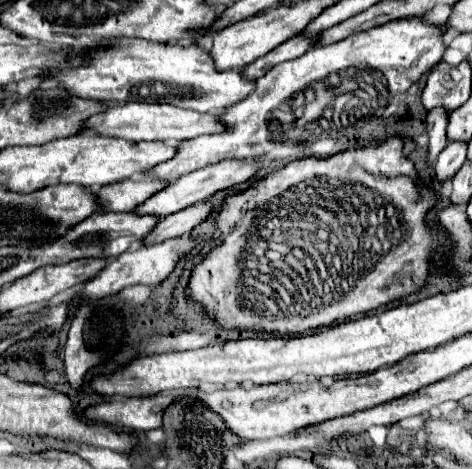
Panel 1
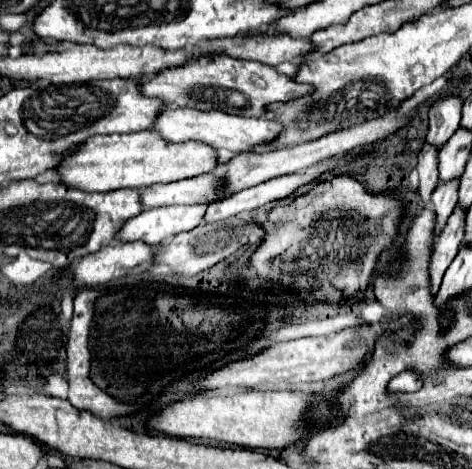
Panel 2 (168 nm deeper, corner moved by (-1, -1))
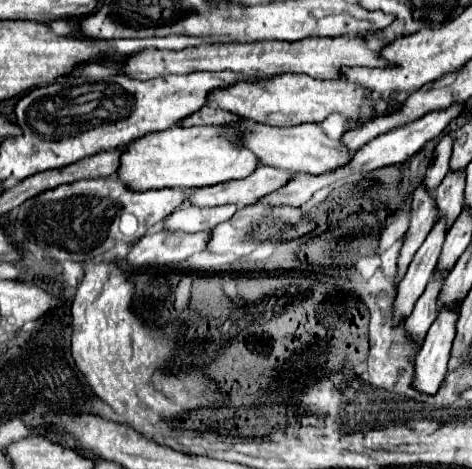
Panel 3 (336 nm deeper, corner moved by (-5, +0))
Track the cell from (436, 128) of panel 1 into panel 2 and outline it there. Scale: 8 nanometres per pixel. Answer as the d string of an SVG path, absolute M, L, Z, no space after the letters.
M425 145L423 151L419 153L419 163L417 163L417 173L419 173L419 197L421 197L421 207L427 207L431 201L431 193L439 183L437 177L437 149L431 145Z

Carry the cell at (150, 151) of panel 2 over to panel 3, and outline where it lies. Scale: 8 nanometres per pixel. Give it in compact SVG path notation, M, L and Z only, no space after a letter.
M173 126L165 132L149 132L121 148L117 178L133 192L161 188L199 188L249 176L257 158L235 146L235 132L223 126Z

